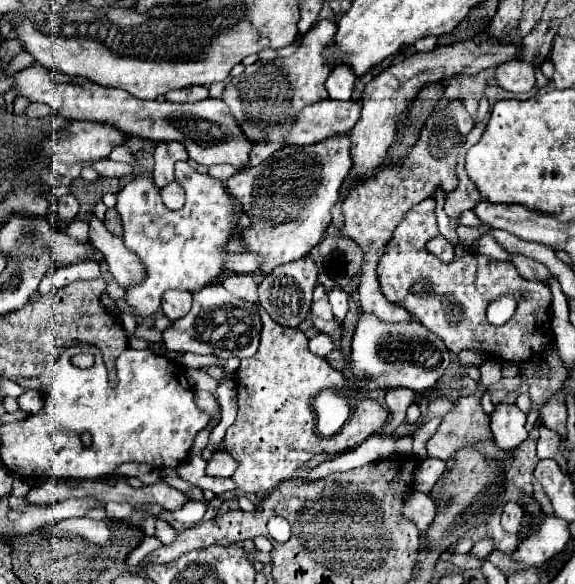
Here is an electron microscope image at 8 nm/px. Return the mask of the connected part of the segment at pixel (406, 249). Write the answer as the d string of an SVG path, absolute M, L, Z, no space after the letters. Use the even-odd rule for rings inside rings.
M414 208L396 228L392 242L378 264L380 290L388 302L406 308L418 322L440 336L454 354L482 348L508 362L526 362L546 344L552 344L554 336L548 320L552 294L544 282L524 280L514 264L502 264L484 254L468 254L452 264L444 264L428 250L414 248L414 232L410 228L414 228ZM502 294L514 296L518 308L510 322L492 326L486 320L486 308Z

